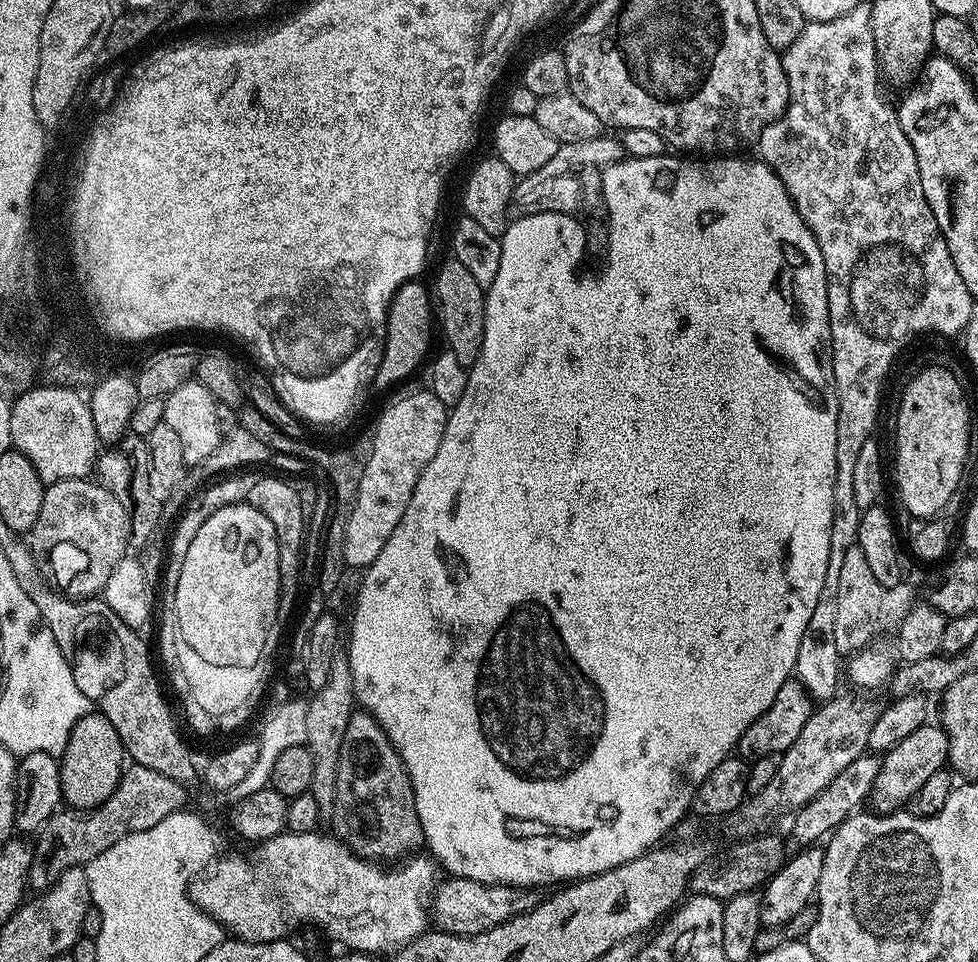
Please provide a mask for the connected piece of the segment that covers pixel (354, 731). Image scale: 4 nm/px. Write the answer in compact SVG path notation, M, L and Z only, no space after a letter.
M363 710L353 711L350 726L346 726L346 738L342 738L338 790L330 823L336 839L363 860L396 862L424 844L408 771L382 726Z

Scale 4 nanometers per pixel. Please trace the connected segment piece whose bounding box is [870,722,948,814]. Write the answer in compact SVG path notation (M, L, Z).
M926 722L914 734L902 738L898 746L883 753L878 778L872 787L870 804L877 813L887 814L903 809L926 780L948 764L948 735L939 723Z

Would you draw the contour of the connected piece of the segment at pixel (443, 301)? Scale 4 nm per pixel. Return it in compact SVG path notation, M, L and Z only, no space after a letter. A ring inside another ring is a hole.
M448 258L440 264L436 272L436 292L434 288L434 316L438 328L444 331L446 348L452 351L458 362L470 366L482 350L484 337L484 297L486 290L478 284L462 262Z

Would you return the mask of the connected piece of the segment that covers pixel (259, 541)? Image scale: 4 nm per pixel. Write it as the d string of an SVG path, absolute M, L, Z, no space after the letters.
M250 503L228 504L222 510L210 514L206 522L202 522L202 530L194 534L194 542L190 544L190 550L186 550L186 562L182 562L182 570L175 573L176 579L176 613L174 620L184 624L184 636L192 640L196 652L204 652L208 660L216 660L216 664L252 664L256 656L260 656L260 644L264 644L264 632L274 632L276 621L276 611L281 597L280 576L278 562L278 538L274 534L274 525L262 510L258 510Z

